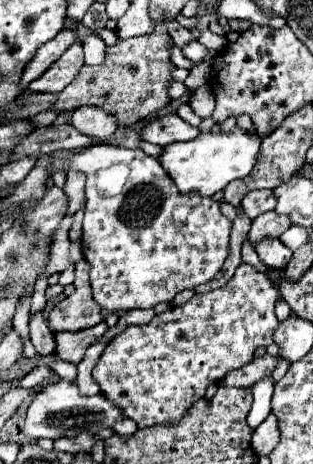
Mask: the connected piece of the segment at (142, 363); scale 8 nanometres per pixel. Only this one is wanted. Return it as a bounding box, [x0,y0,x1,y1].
[93,262,279,428]

